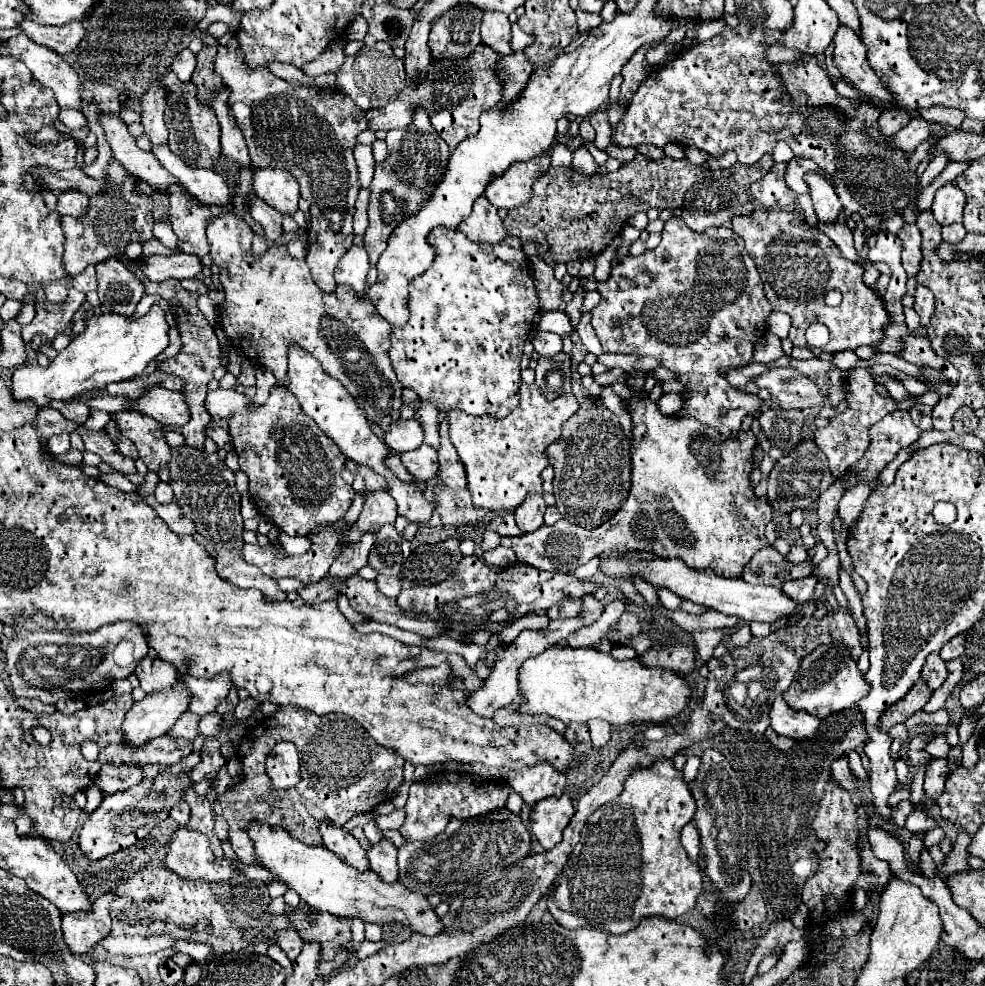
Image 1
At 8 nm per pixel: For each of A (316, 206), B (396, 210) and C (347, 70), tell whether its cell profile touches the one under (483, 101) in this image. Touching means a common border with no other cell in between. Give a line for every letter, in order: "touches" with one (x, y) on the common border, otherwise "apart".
A: touches (365, 120)
B: touches (429, 121)
C: touches (389, 102)

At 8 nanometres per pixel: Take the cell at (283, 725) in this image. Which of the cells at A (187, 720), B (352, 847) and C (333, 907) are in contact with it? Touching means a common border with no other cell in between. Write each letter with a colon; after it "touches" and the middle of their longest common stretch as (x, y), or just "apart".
A: apart
B: touches (319, 824)
C: touches (273, 825)

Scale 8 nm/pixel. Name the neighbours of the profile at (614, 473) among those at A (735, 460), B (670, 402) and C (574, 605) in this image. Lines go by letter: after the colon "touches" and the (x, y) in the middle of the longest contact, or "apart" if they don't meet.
A: touches (617, 510)
B: apart
C: apart

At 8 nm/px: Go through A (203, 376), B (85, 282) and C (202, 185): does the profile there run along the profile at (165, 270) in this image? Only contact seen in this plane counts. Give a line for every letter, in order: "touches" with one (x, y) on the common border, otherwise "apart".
A: touches (145, 274)
B: apart
C: apart

